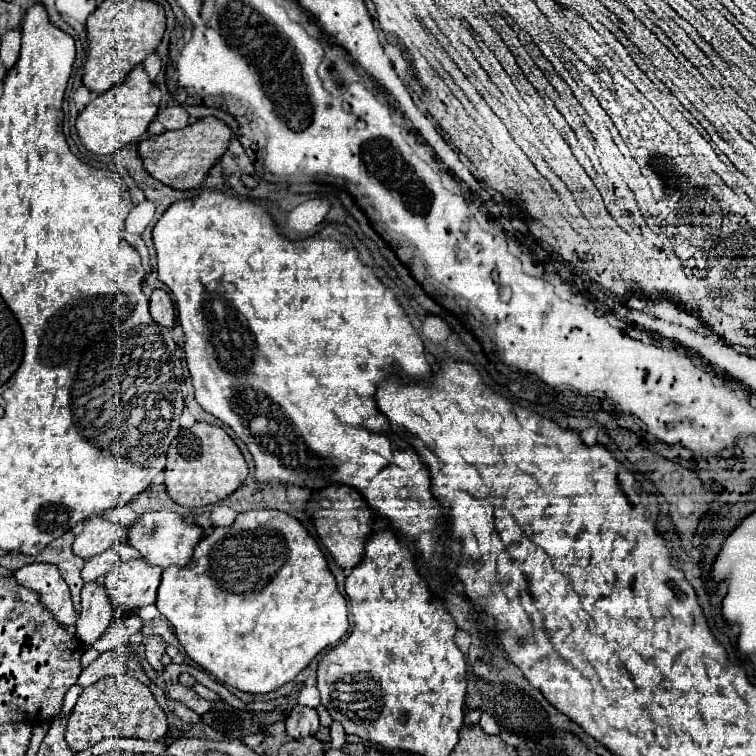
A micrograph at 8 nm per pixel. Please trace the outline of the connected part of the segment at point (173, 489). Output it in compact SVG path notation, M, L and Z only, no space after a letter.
M198 423L190 429L180 429L178 437L172 441L164 475L166 491L172 501L182 507L204 507L234 493L248 477L248 465L238 445L222 427Z

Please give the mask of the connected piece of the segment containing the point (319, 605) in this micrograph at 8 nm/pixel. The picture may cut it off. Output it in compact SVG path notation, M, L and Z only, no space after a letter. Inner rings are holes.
M252 509L246 513L240 513L236 517L236 521L230 527L216 527L212 531L212 535L204 537L198 547L196 553L192 557L192 561L186 567L166 567L162 573L162 583L158 587L158 599L156 599L156 607L158 611L172 623L174 633L180 641L180 645L184 647L184 653L196 661L204 671L208 671L210 675L214 675L218 681L246 691L246 693L270 693L278 687L282 687L284 683L292 681L320 651L324 651L326 647L334 647L348 631L348 607L346 607L346 599L340 595L338 587L336 587L336 579L328 569L326 557L320 549L320 545L316 543L316 539L302 527L302 523L298 519L294 519L288 513L282 511L274 511L274 509ZM262 539L262 549L252 551L252 543Z

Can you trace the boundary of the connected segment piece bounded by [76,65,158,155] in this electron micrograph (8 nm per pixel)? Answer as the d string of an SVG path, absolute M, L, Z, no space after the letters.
M138 65L128 73L126 79L122 79L122 83L94 97L76 119L76 131L84 147L98 155L110 155L120 147L128 145L130 141L142 137L150 121L158 113L158 105L154 105L150 99L150 89L152 89L152 81L148 79L144 67Z

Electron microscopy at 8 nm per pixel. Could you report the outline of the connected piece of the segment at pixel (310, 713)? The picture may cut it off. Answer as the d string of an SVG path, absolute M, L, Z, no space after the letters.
M296 705L286 719L286 731L294 739L316 735L318 729L320 729L320 721L316 719L316 709L312 707Z

